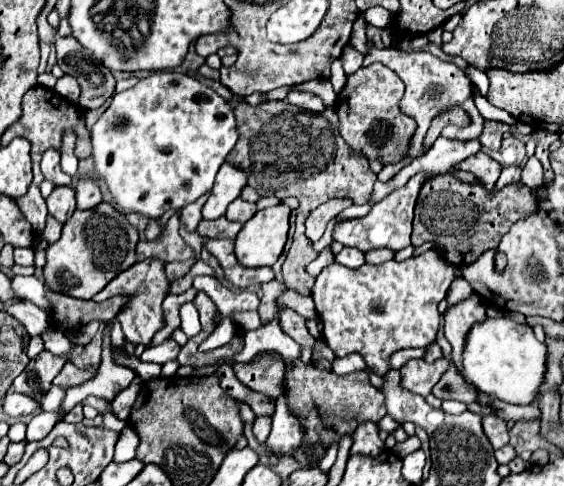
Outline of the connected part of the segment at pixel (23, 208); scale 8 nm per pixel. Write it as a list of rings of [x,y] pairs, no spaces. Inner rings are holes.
[[[32,183],[28,193],[20,199],[16,199],[18,207],[20,207],[20,213],[30,221],[32,229],[36,233],[42,233],[44,227],[46,227],[46,217],[48,217],[48,211],[46,211],[46,201],[40,193],[40,189]]]

